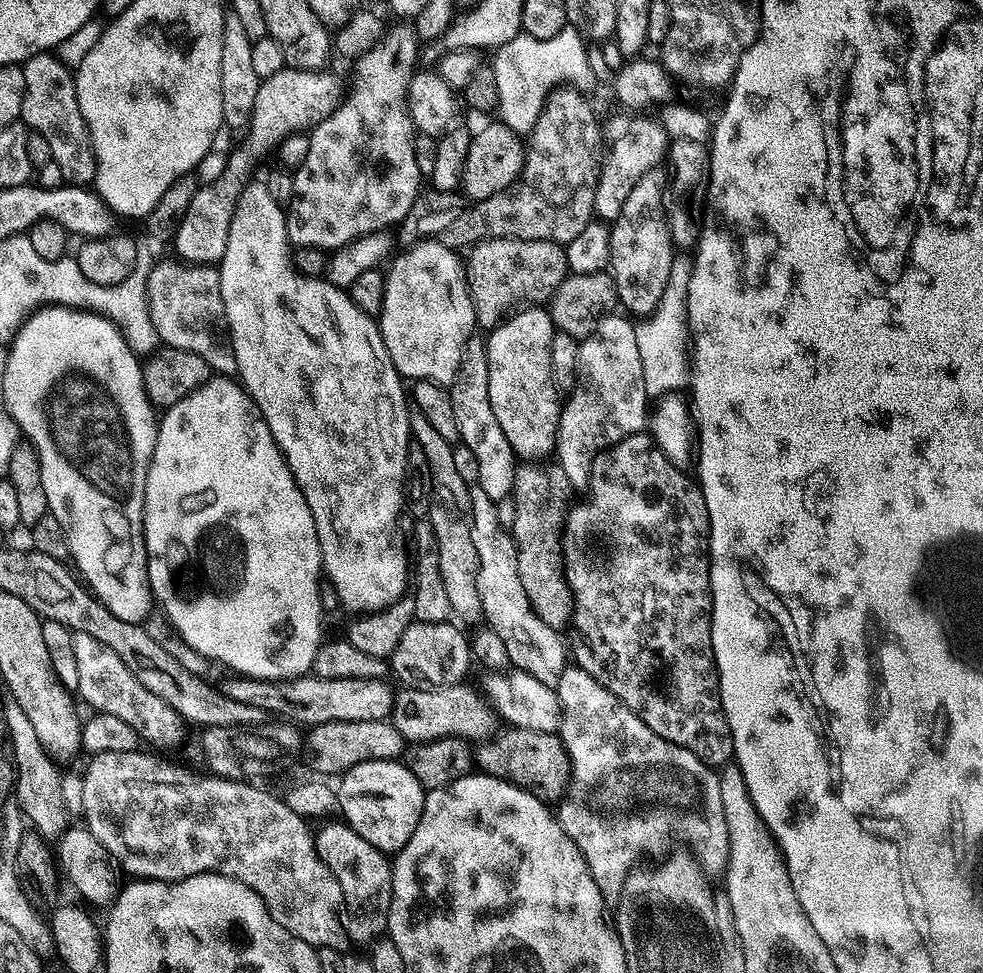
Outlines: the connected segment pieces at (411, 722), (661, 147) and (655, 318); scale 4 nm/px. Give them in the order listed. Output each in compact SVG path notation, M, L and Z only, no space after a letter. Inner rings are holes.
M465 683L450 684L444 688L419 688L408 686L395 693L390 723L406 742L420 743L438 737L459 736L460 739L476 740L485 737L494 721L491 709L485 701Z
M655 119L627 121L627 128L622 138L607 145L606 155L600 166L598 186L594 190L594 213L601 221L615 222L630 198L630 190L638 186L638 178L652 168L660 168L668 155L670 139L667 132Z
M684 258L673 259L670 282L662 294L662 302L651 316L636 324L638 355L642 358L642 378L646 382L649 397L652 398L679 393L680 387L683 384L685 387L690 380L690 333L686 301L692 269L687 259L680 259Z

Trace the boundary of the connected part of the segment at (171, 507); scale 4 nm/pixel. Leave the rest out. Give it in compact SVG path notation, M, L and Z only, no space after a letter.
M213 378L206 381L198 390L194 390L194 394L190 394L186 398L182 398L182 402L173 404L159 417L158 427L156 429L156 445L154 446L154 454L150 462L150 470L146 474L146 494L144 495L144 545L146 546L146 554L148 555L148 584L152 588L152 599L168 615L168 620L172 623L172 628L178 635L184 639L184 644L188 648L193 648L200 656L205 656L208 660L217 660L220 664L225 664L227 671L232 674L239 674L250 679L283 681L294 680L300 676L309 675L312 672L312 663L318 654L320 645L325 639L324 633L324 616L326 610L320 604L320 586L322 583L322 565L320 557L320 548L318 534L313 531L312 515L310 514L310 506L304 505L304 495L300 487L294 482L294 478L289 473L288 463L282 459L280 447L272 443L272 435L270 434L270 426L264 425L264 415L256 410L256 403L248 395L247 388L241 386L232 378Z

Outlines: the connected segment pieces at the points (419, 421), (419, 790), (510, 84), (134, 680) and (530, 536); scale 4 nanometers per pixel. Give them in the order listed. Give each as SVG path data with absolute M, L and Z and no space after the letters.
M420 412L408 413L408 426L414 442L422 446L426 462L430 466L432 479L432 505L428 507L427 520L432 523L434 538L438 542L438 570L442 570L442 582L446 586L446 595L450 597L453 613L460 616L481 615L478 598L478 552L474 550L472 537L472 511L468 489L470 484L462 480L454 462L455 447Z
M375 760L362 762L339 777L338 811L340 810L343 823L349 824L355 832L362 834L370 846L385 854L395 854L410 842L410 834L414 834L414 826L418 826L418 818L422 818L422 806L426 790L410 774L410 770L400 760Z
M571 26L562 29L554 38L539 40L533 36L518 35L510 38L502 47L495 49L490 67L498 82L496 112L499 123L521 134L532 131L538 114L543 110L549 92L564 85L584 86L593 75L588 64L586 41Z
M85 632L71 633L74 644L74 658L78 658L78 686L75 691L79 699L90 702L97 712L114 714L114 718L122 718L126 726L135 730L137 737L141 741L149 740L152 744L158 744L162 748L174 743L178 736L186 729L185 721L180 719L180 715L174 711L158 694L150 694L142 682L98 638L94 638Z
M517 463L510 499L515 511L511 534L512 541L516 543L518 578L522 580L522 590L526 592L534 614L538 614L538 618L542 618L546 626L557 630L569 627L574 607L566 563L564 564L564 556L560 553L560 532L562 536L562 529L569 515L568 492L570 493L570 485L559 463Z

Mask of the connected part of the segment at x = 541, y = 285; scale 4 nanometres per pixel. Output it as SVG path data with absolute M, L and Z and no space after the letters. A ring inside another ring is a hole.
M505 236L471 245L466 252L464 274L468 278L477 325L491 330L517 306L527 302L540 306L551 301L560 283L570 274L564 250L565 245L552 240L515 240Z

